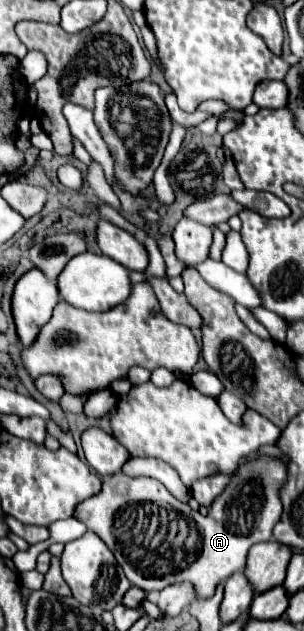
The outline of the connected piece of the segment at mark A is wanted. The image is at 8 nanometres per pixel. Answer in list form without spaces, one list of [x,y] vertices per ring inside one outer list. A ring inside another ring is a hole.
[[[255,454],[255,458],[247,456],[239,462],[237,470],[231,474],[229,484],[223,494],[213,500],[209,512],[201,516],[201,512],[191,510],[187,502],[177,500],[161,482],[155,478],[131,478],[123,472],[107,476],[103,480],[101,492],[85,498],[75,506],[73,518],[83,522],[87,530],[95,532],[115,554],[117,562],[125,570],[127,578],[133,586],[139,586],[147,592],[159,592],[175,582],[193,582],[199,598],[209,598],[215,594],[215,588],[229,578],[231,574],[245,568],[247,552],[257,542],[271,540],[271,530],[281,518],[281,498],[279,490],[287,482],[287,464],[279,458],[267,454]]]

